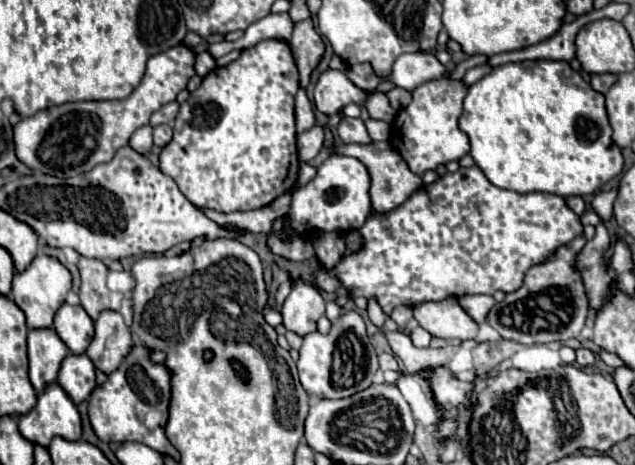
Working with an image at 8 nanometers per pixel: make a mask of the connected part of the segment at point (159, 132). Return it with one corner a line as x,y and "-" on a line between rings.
162,124
162,126
154,128
154,144
156,146
164,148
170,140
172,140
172,128
168,124

